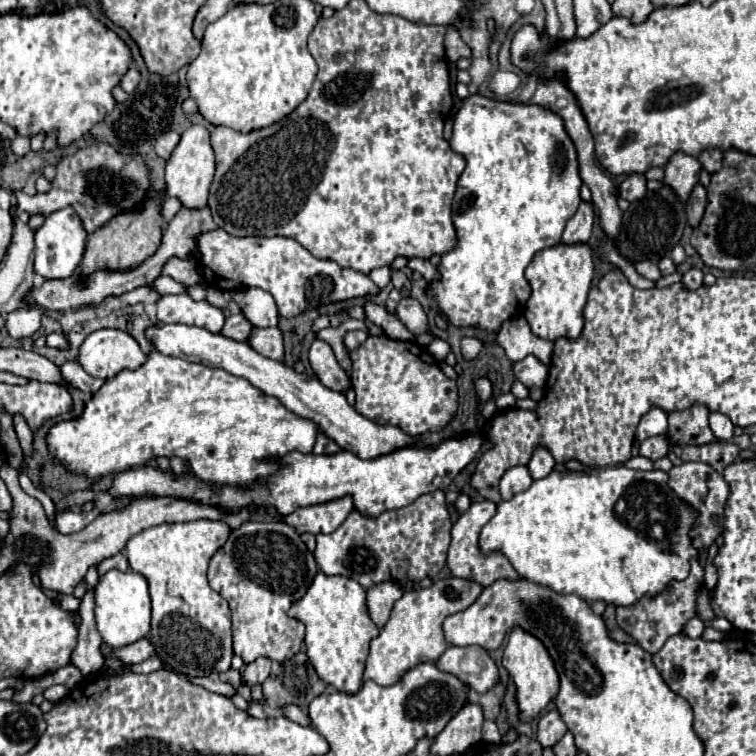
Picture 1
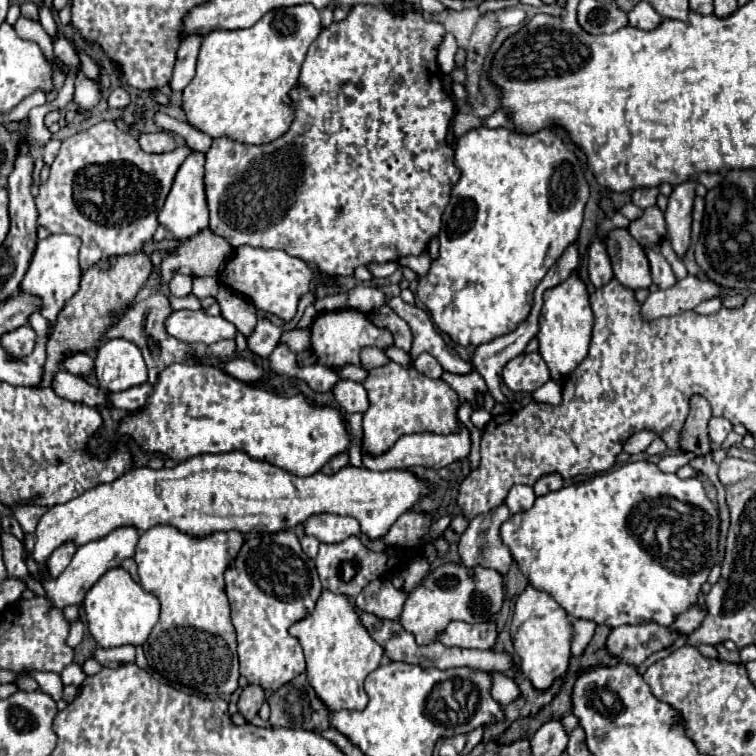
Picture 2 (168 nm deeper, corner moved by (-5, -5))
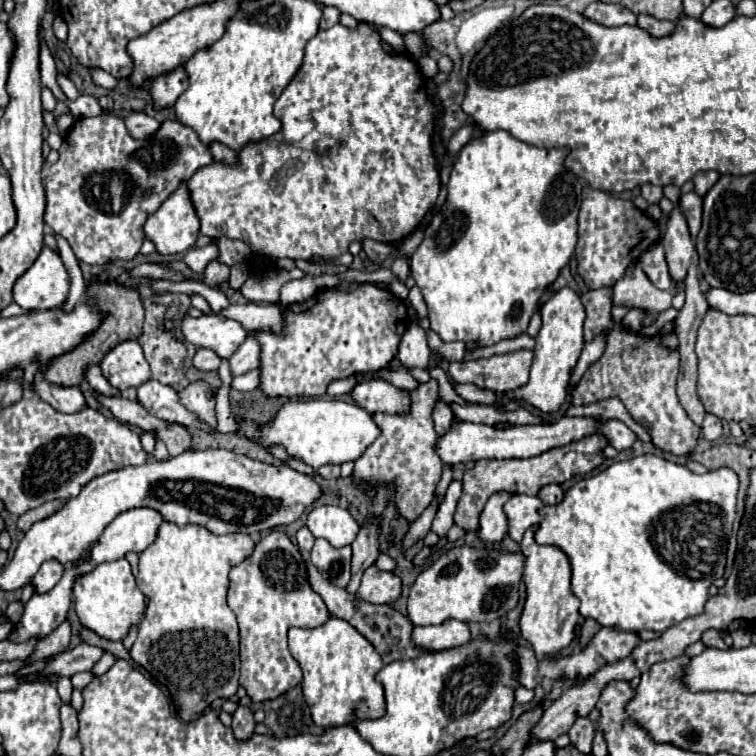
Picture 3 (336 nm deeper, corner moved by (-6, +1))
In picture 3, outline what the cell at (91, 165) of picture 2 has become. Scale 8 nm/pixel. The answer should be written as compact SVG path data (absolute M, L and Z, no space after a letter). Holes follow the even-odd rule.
M116 116L78 118L76 124L72 126L70 134L64 138L64 142L62 142L62 146L60 146L60 158L58 158L58 162L50 166L50 174L46 176L46 214L44 214L44 222L48 224L48 228L50 228L54 234L58 234L58 236L62 236L62 238L68 240L68 244L72 246L72 250L74 250L74 254L76 254L76 258L78 258L80 262L86 262L86 264L100 264L100 266L102 266L102 264L112 262L112 260L130 260L130 258L134 258L134 256L140 252L140 248L142 248L142 242L144 242L144 238L146 238L146 236L144 236L144 222L148 220L148 216L154 214L154 212L162 206L162 202L178 188L178 184L180 184L182 180L188 180L200 166L206 166L206 164L210 164L210 162L212 162L212 156L210 156L208 148L200 142L198 134L196 134L192 128L188 128L188 126L180 124L180 122L166 120L166 122L160 126L160 130L158 130L156 134L152 134L150 138L146 138L146 140L134 140L134 138L128 134L124 122L122 122L120 118L116 118Z

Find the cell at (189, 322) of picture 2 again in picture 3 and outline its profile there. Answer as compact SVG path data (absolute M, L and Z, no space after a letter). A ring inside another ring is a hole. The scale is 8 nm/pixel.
M204 314L200 318L184 316L182 334L198 348L210 348L220 358L230 358L246 338L246 330L240 322L224 318L220 314Z

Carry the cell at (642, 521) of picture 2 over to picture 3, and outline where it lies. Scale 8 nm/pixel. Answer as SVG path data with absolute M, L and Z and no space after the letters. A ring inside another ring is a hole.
M642 454L614 462L600 474L578 480L564 492L562 502L544 506L534 540L556 546L570 558L572 594L580 600L580 614L584 618L594 618L600 626L618 626L630 632L664 632L688 616L702 614L708 588L724 574L738 486L738 476L730 468L692 474L682 464Z

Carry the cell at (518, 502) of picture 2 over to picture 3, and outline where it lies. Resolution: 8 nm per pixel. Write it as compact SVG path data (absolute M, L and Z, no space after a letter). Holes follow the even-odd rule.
M514 494L506 504L504 512L508 516L508 536L516 542L522 540L522 534L540 522L538 510L542 508L542 500L538 496L528 496L528 494Z

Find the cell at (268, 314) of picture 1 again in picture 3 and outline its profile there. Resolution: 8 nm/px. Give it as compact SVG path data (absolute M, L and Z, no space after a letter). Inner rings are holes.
M248 332L242 346L230 358L230 372L238 376L258 366L260 366L260 342L256 342L256 332Z

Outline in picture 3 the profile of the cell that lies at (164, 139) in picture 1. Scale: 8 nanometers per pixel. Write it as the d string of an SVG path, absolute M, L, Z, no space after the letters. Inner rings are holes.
M132 112L124 122L126 122L130 136L136 140L148 138L148 134L156 134L156 130L160 128L160 122L144 112Z

